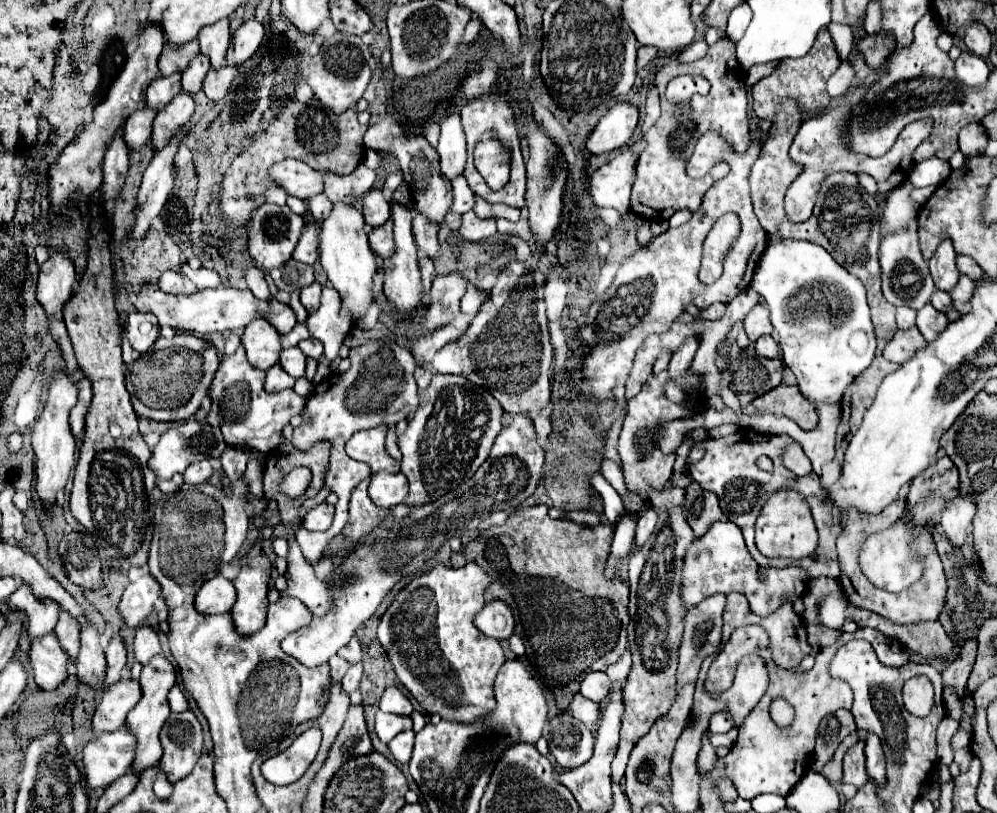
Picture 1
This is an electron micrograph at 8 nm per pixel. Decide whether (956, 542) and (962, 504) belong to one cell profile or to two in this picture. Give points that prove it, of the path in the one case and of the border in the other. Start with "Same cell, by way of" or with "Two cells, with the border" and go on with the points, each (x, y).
Same cell, by way of (962, 523)

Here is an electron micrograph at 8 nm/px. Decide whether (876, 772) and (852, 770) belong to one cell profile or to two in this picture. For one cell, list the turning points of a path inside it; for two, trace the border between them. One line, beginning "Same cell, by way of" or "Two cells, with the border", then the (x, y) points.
Two cells, with the border (865, 742), (864, 753), (866, 756), (866, 769), (869, 781)

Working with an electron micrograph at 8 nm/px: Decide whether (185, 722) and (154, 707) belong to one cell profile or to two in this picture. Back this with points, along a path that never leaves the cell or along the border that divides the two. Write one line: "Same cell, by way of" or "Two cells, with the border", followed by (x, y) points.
Two cells, with the border (157, 767), (163, 755), (159, 732), (170, 713)

